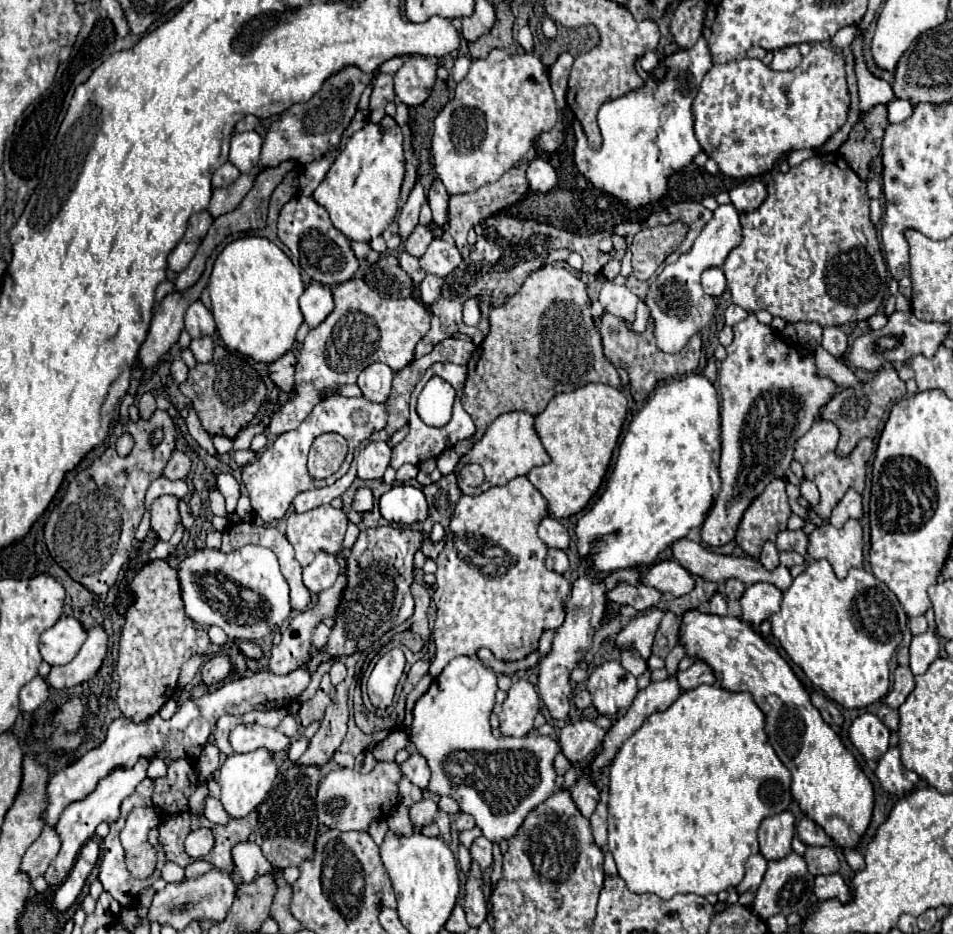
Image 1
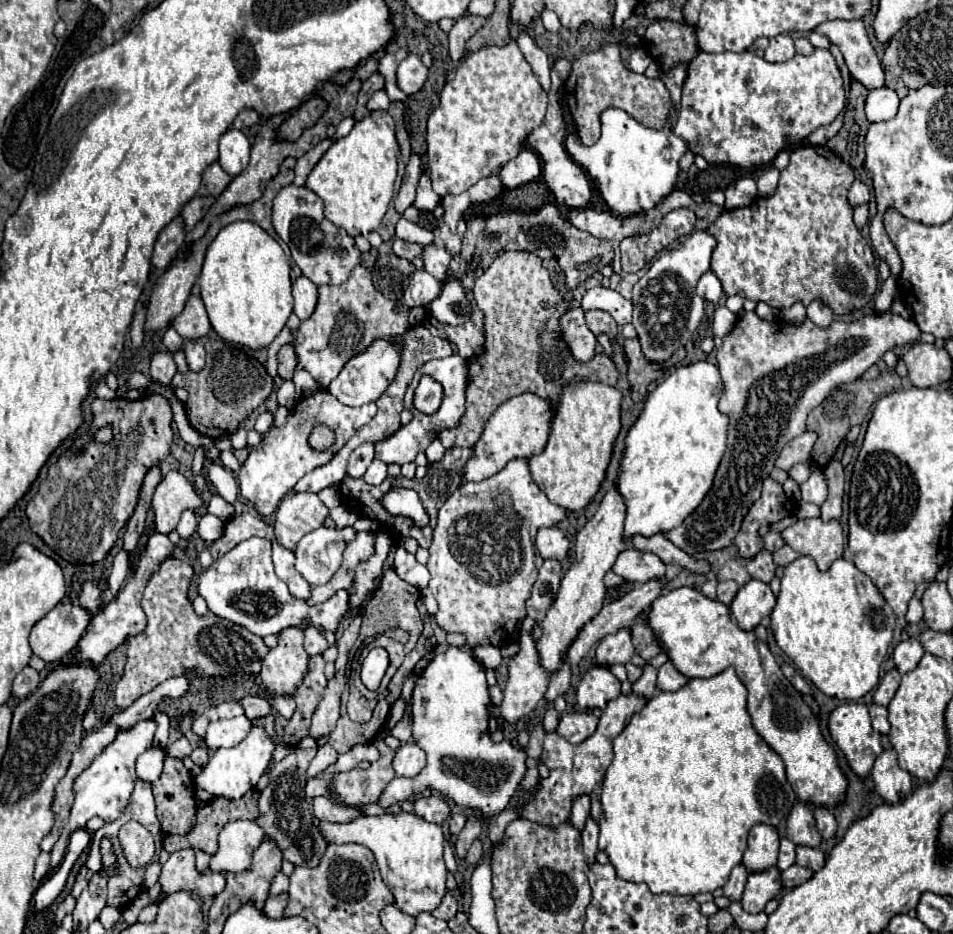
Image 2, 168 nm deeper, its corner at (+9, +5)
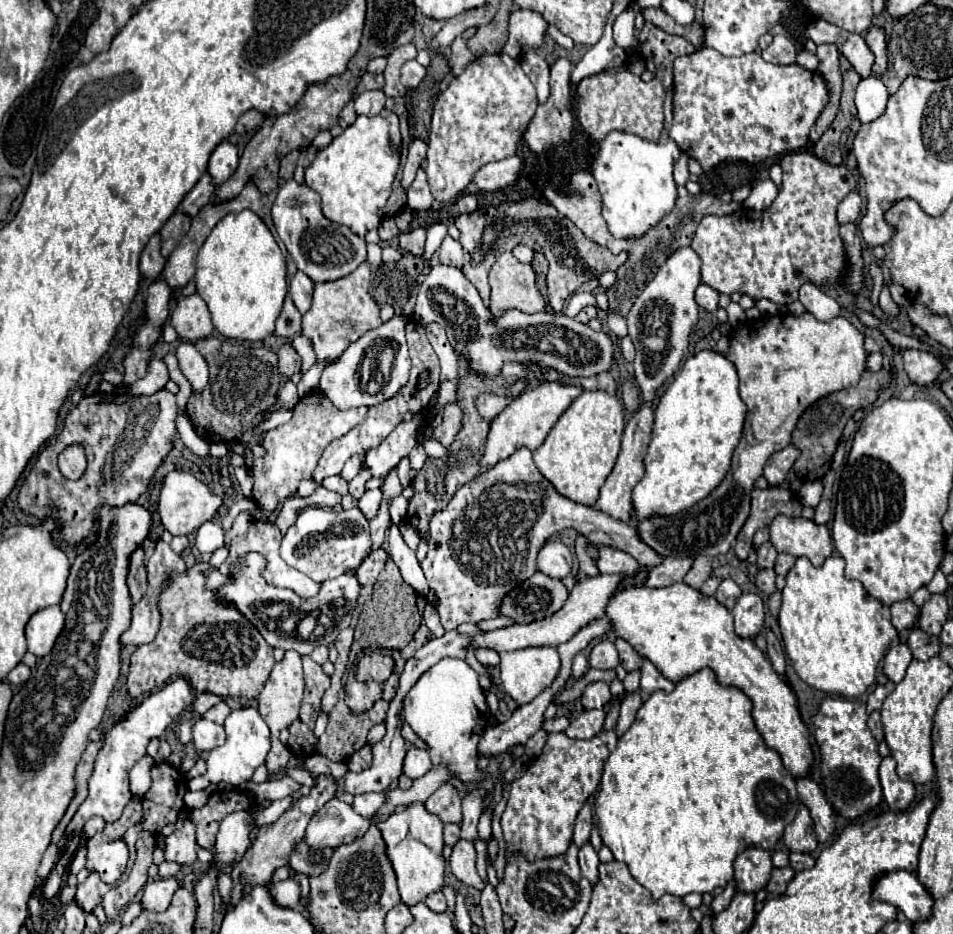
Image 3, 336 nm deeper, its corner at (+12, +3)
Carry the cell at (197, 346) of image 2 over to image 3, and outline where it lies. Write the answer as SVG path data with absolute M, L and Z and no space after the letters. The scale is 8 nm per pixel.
M192 342L180 344L178 350L176 350L176 358L178 358L182 374L186 376L186 380L192 386L192 392L200 394L206 388L206 382L208 382L208 364L206 364L206 360L194 348Z

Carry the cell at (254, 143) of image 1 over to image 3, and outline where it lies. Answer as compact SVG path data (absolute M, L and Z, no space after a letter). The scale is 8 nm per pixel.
M222 142L214 148L210 162L208 162L208 174L214 178L214 186L220 186L226 182L238 166L238 150L230 142Z

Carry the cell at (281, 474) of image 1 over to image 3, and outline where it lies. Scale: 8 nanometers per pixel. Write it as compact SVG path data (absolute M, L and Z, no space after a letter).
M312 392L312 394L304 396L296 404L292 420L286 422L284 426L268 430L264 436L264 446L268 452L266 452L266 456L256 458L252 464L252 470L250 470L252 478L254 478L252 496L254 496L256 504L264 512L272 514L282 500L294 496L298 482L312 478L312 472L316 470L324 448L334 438L342 438L354 426L358 426L366 418L366 412L368 412L366 406L338 410L322 392Z

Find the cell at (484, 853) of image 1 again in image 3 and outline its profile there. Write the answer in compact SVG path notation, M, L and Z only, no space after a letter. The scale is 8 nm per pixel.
M460 840L452 848L450 870L466 886L472 886L476 890L482 890L486 886L484 880L476 872L476 850L474 850L474 844L470 840Z

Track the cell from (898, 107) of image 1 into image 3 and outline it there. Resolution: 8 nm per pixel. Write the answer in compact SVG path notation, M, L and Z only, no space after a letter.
M862 78L856 88L856 108L860 122L876 120L884 112L888 96L890 94L880 78Z

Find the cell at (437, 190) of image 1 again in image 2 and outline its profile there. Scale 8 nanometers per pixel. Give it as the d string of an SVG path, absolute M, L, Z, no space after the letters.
M425 172L425 174L421 176L421 180L419 180L417 198L415 198L413 206L417 206L419 210L427 210L427 212L433 212L433 210L437 208L439 200L441 200L441 198L439 198L439 196L437 196L437 192L433 192L433 188L431 188L431 180L429 180L429 174Z

